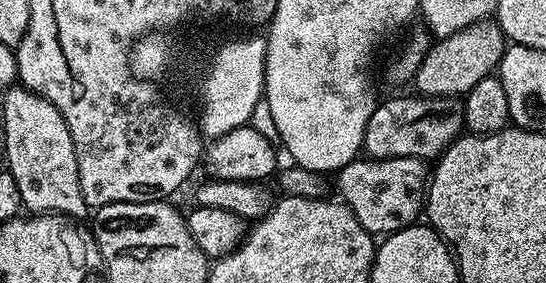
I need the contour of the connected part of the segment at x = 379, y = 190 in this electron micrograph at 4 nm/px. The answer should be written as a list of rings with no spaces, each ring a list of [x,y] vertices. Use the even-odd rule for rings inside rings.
[[[366,156],[356,157],[354,162],[345,164],[337,172],[339,186],[337,182],[338,197],[357,216],[361,228],[365,228],[372,236],[386,236],[404,230],[406,226],[412,225],[415,218],[420,217],[425,206],[425,183],[429,178],[429,170],[425,167],[422,158],[368,158]]]

